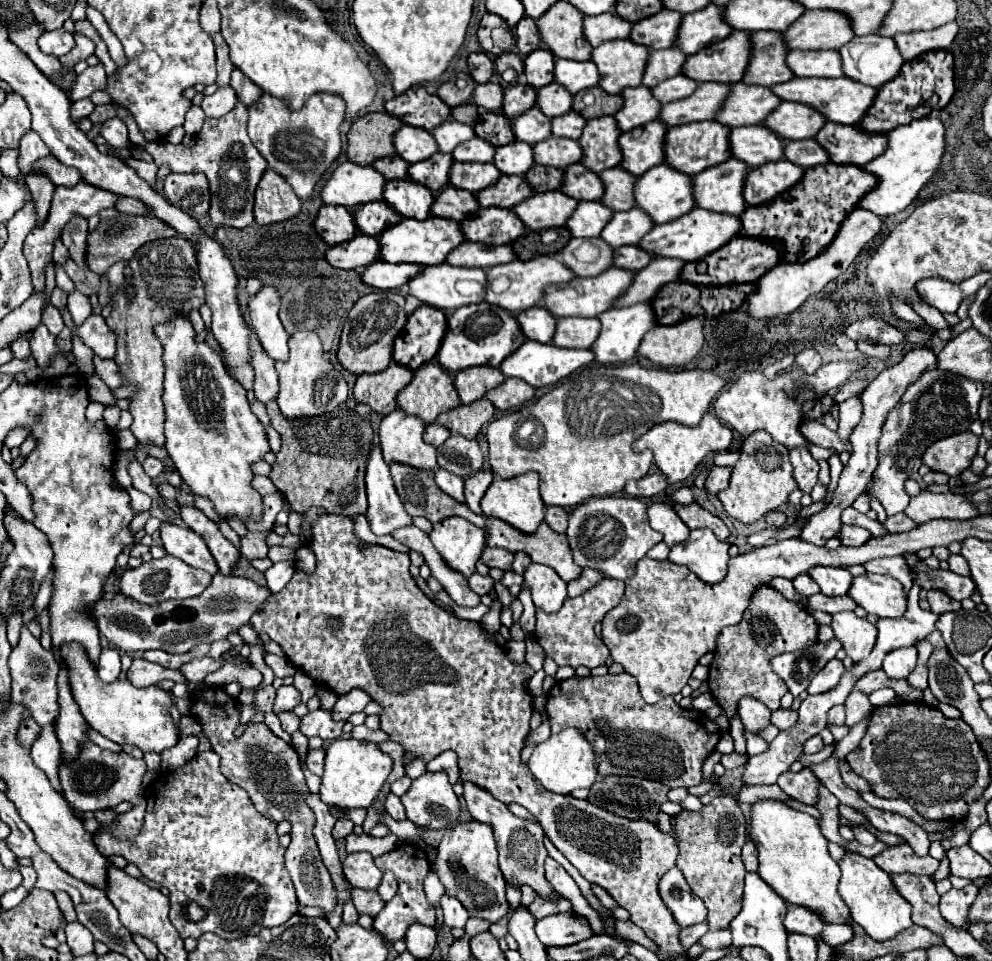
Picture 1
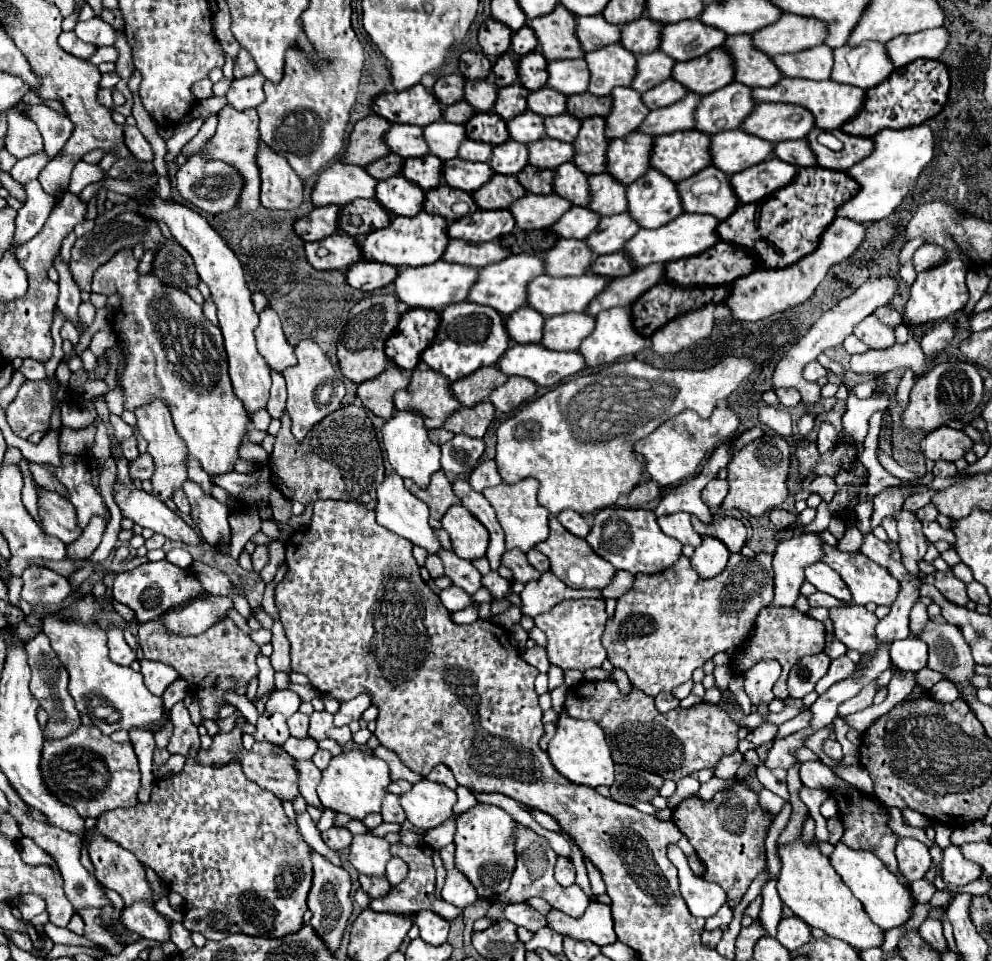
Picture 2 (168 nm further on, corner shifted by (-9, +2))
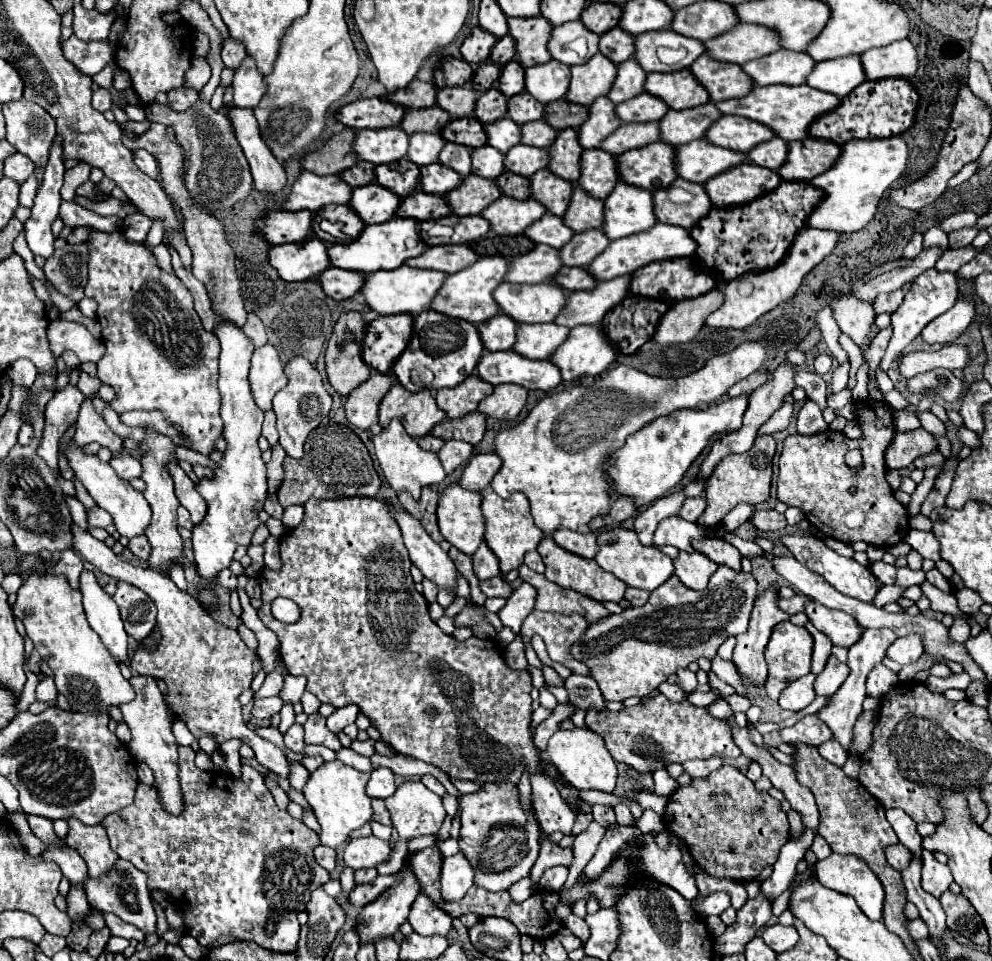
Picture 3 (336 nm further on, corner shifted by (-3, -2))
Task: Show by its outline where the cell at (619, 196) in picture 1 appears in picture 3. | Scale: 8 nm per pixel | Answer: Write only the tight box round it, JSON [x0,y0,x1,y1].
[563,187,603,233]

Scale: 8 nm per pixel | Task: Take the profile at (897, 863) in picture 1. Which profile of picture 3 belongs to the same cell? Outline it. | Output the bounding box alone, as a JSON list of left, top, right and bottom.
[885,843,911,871]

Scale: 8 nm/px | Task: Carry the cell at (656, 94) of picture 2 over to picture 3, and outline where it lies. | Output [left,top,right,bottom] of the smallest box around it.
[615,93,667,123]

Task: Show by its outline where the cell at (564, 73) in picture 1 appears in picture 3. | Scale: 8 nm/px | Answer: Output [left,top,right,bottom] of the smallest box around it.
[525,61,569,103]

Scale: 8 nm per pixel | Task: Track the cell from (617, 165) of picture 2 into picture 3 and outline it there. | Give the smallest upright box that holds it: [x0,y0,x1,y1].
[575,149,619,199]

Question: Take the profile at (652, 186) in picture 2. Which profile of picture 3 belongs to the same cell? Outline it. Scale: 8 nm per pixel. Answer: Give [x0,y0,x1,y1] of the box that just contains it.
[603,183,655,239]

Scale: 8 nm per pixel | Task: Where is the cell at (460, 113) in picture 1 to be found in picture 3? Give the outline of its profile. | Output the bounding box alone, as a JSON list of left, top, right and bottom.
[399,107,451,133]

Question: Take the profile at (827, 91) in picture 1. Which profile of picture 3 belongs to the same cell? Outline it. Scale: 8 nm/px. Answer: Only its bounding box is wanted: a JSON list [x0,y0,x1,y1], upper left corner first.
[715,85,839,141]

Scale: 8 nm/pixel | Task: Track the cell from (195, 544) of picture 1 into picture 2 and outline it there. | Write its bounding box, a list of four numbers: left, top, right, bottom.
[113,483,203,547]

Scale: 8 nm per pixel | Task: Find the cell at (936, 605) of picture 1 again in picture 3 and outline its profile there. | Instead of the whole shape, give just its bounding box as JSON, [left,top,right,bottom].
[927,567,951,593]

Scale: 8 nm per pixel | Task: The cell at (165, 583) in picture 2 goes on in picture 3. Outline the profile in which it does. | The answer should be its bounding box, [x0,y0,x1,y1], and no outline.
[113,581,155,641]

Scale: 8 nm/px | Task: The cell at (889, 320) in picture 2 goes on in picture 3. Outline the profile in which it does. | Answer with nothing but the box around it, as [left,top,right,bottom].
[873,289,903,315]

